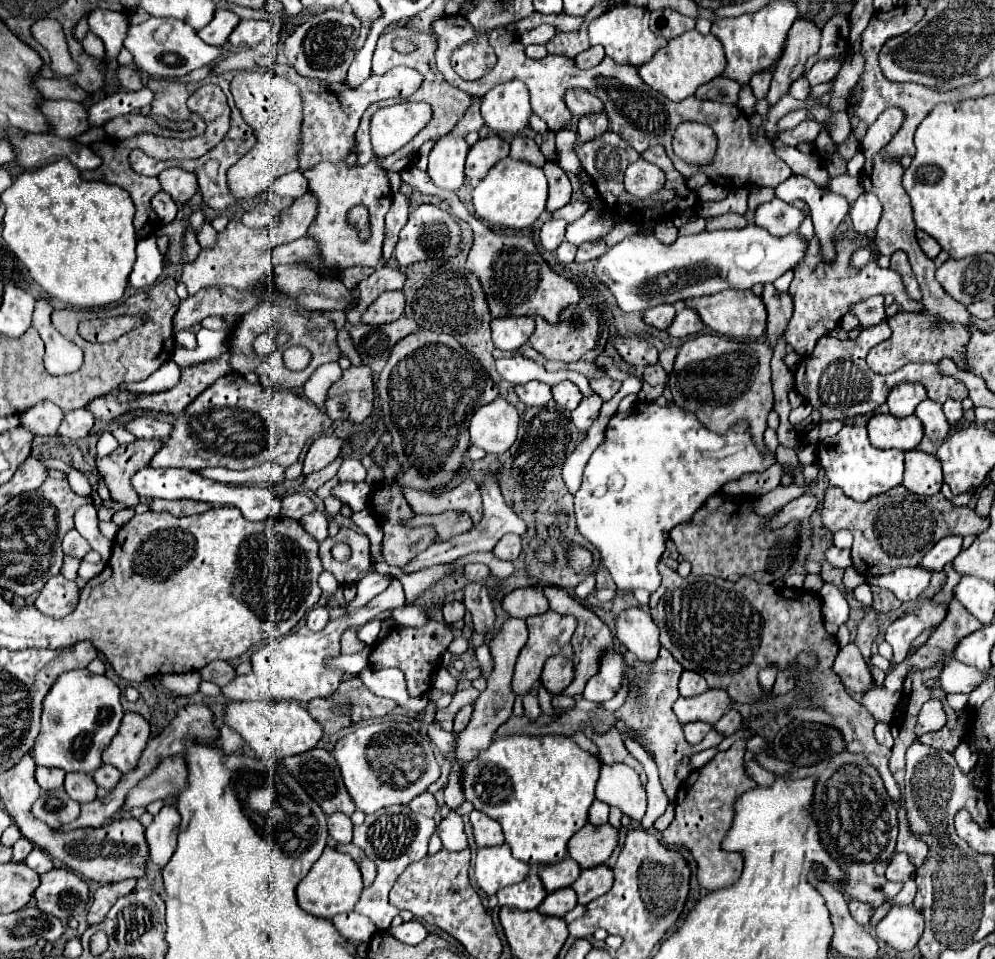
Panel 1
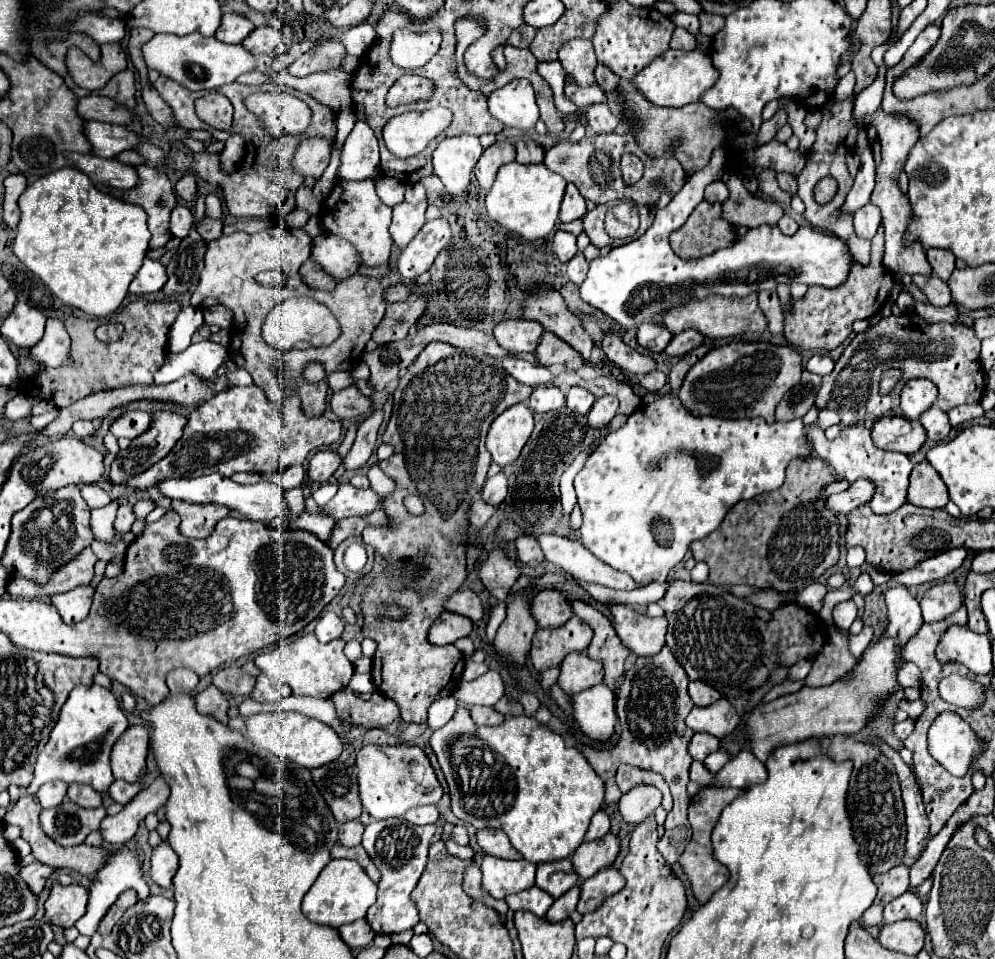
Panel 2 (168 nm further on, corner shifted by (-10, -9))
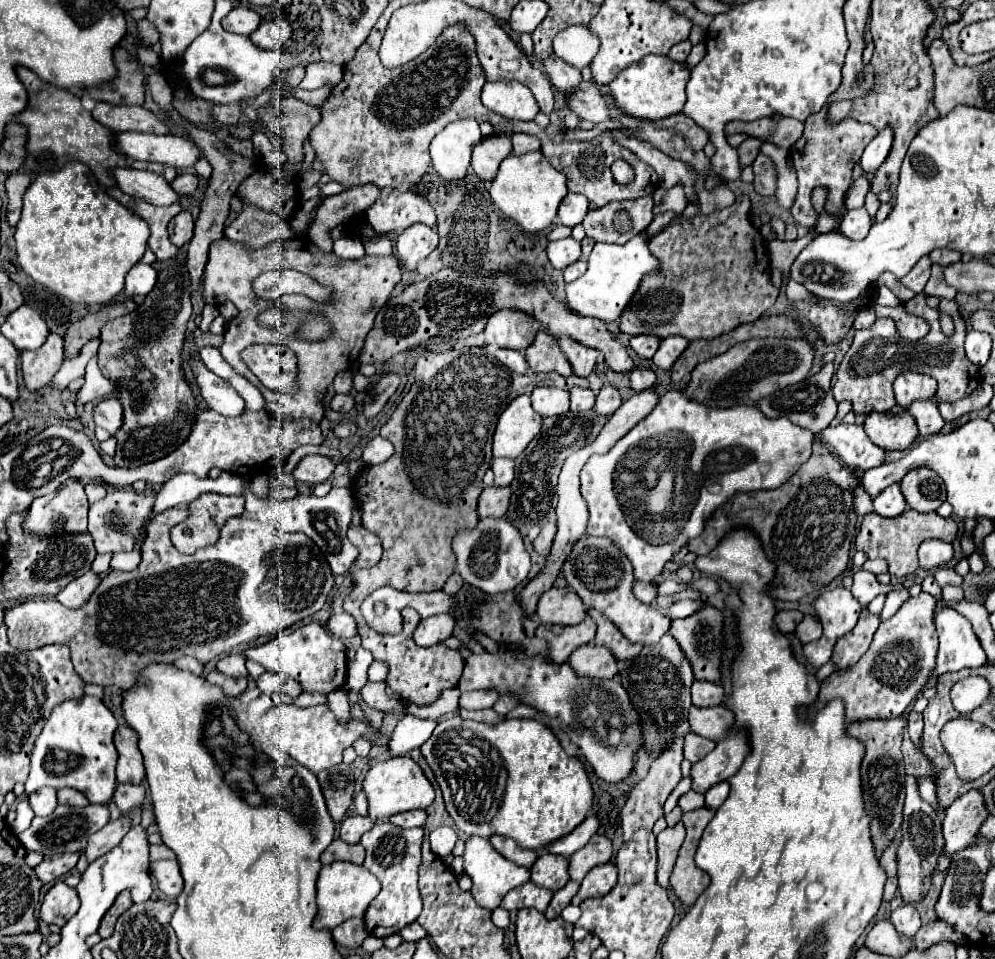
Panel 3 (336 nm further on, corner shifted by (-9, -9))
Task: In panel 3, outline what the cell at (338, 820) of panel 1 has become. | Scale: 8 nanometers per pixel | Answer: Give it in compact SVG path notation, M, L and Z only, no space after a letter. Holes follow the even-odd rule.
M351 814L343 820L341 824L341 840L345 840L347 844L357 844L361 840L361 836L371 830L375 826L375 822L369 816L359 816L359 814Z

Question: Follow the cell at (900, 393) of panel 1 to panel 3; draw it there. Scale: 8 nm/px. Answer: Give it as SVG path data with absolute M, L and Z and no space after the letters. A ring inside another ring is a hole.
M901 372L893 382L893 390L897 404L907 408L913 400L931 400L937 392L937 382L927 374Z

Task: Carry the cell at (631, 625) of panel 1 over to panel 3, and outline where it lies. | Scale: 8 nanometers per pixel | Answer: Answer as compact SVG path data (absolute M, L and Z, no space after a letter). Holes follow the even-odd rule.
M583 536L577 540L573 550L567 554L563 568L561 568L567 584L579 594L587 608L601 610L617 628L625 634L629 642L641 644L657 644L657 640L669 630L671 620L663 612L653 606L639 602L633 594L633 566L627 556L609 540L609 538L595 538ZM613 582L617 584L613 588Z

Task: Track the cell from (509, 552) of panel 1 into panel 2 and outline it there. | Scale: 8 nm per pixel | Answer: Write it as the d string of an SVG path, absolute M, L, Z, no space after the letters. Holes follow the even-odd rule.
M518 538L516 540L516 554L518 554L518 560L530 568L538 566L544 560L544 554L538 548L534 538Z

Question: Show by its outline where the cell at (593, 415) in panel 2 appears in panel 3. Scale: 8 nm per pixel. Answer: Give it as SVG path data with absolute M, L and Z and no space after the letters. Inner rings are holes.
M605 384L601 388L601 392L597 394L597 402L595 402L595 412L603 414L603 416L611 416L617 408L621 406L621 396L617 392L617 388L613 388L611 384Z

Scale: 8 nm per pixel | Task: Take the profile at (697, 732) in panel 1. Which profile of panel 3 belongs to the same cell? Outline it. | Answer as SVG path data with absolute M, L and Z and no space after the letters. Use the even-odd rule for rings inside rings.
M689 732L687 738L685 738L685 758L689 762L693 762L693 764L697 760L705 758L713 748L715 748L713 740L705 740L705 738L701 738L701 736L693 734L693 732Z

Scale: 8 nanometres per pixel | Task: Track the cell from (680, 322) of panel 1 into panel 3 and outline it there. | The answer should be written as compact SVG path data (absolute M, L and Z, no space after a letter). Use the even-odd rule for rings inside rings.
M669 336L669 338L661 340L661 346L653 356L653 364L663 370L669 370L673 366L673 362L679 358L679 354L687 348L687 344L689 344L689 340L685 340L683 336Z

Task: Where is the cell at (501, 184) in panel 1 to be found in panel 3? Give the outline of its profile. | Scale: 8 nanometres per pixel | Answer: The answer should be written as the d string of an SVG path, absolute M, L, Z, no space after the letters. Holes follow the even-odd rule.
M527 152L527 154L509 154L491 184L491 200L499 210L503 210L509 218L521 224L527 232L545 230L553 218L557 216L557 206L567 194L567 176L555 170L543 152Z

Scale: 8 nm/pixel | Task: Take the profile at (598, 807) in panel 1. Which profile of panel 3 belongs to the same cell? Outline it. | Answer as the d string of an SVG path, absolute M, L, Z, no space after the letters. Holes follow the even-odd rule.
M587 816L573 832L563 836L561 840L555 840L553 844L547 844L547 852L569 858L573 852L577 852L579 848L583 848L589 842L589 838L597 832L597 828L599 828L597 818L595 816Z

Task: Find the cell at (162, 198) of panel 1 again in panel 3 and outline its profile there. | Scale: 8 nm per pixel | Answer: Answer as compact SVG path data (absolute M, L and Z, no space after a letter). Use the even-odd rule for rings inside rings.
M183 210L169 222L169 238L177 248L181 248L183 244L187 244L193 238L193 216L191 216L191 212Z

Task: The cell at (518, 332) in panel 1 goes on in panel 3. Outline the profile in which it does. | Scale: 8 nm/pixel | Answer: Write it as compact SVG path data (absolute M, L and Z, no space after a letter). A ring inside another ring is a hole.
M499 310L495 312L487 326L485 336L487 344L499 346L499 348L513 348L513 350L525 350L541 324L527 312L521 310Z

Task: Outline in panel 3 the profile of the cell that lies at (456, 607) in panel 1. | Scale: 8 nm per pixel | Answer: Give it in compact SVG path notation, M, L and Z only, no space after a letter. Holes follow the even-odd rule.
M451 614L429 616L429 618L421 620L419 626L415 628L413 640L419 646L433 646L433 644L439 644L441 640L449 638L453 634L453 628L455 628L455 620Z

